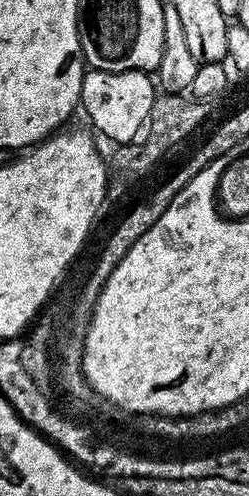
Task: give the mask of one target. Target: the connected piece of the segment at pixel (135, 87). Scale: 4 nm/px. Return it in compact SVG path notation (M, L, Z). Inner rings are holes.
M95 68L87 71L82 78L81 111L86 111L86 116L90 119L91 124L89 127L99 137L102 135L114 140L115 145L127 144L135 136L136 130L140 130L144 118L148 118L155 99L155 81L144 72L136 70L109 72Z

